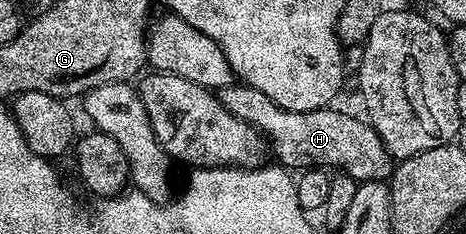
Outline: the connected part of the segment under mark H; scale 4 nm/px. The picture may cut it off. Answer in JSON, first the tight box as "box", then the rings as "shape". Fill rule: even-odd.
{"box":[217,82,396,182],"shape":[[[235,82],[217,93],[219,103],[223,104],[227,111],[231,112],[236,118],[251,124],[256,131],[261,132],[266,137],[269,147],[279,165],[287,170],[310,170],[315,166],[321,166],[326,170],[341,170],[345,175],[351,176],[353,180],[359,182],[364,180],[389,181],[394,174],[396,167],[395,157],[384,146],[378,131],[373,128],[365,119],[357,120],[354,116],[349,116],[346,112],[341,112],[338,106],[312,110],[311,112],[286,112],[276,106],[260,90],[249,88],[248,85]]]}

